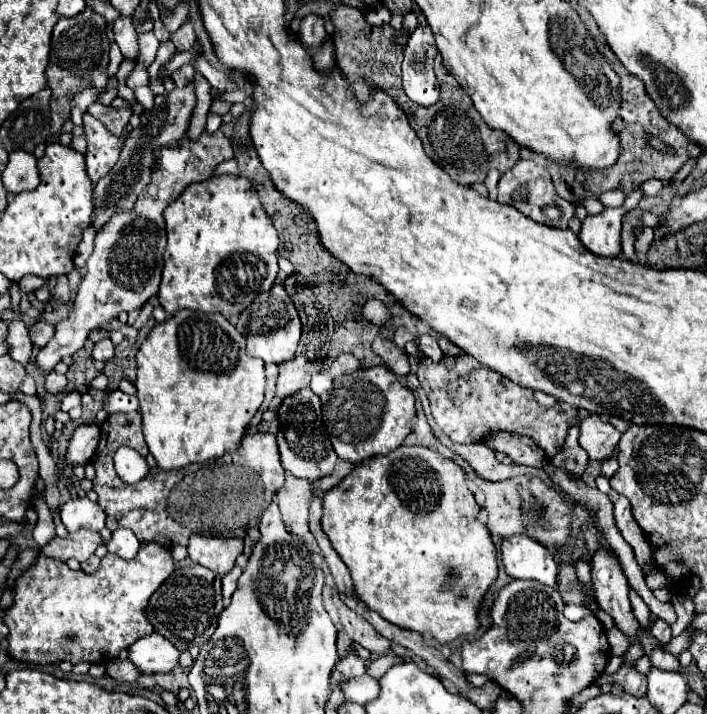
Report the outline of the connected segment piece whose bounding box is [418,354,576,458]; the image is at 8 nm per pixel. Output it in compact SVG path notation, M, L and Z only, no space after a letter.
M466 354L446 356L442 362L422 358L418 366L418 380L430 400L436 424L450 436L452 442L458 444L480 442L492 432L514 432L532 438L552 458L562 450L570 420L576 416L576 410L564 402L556 402L552 408L542 408L534 400L534 392L530 388L502 380L502 376L490 372L490 368L482 368L478 360Z

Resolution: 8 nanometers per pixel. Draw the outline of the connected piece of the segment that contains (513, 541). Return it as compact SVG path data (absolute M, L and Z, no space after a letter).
M514 534L502 540L502 564L514 580L536 580L540 584L556 584L558 564L554 556L538 540L526 534Z

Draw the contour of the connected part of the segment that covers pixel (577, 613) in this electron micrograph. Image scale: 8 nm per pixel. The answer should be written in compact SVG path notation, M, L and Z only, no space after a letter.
M568 604L567 606L565 606L563 614L571 621L578 621L584 616L592 614L592 612L585 607Z

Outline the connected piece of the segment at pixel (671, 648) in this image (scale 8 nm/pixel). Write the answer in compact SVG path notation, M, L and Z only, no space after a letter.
M686 630L686 632L682 632L680 636L672 638L672 644L666 644L666 646L662 646L662 648L664 648L666 652L678 656L680 652L684 652L684 650L688 648L688 642L690 642L690 634L688 634L688 630Z

